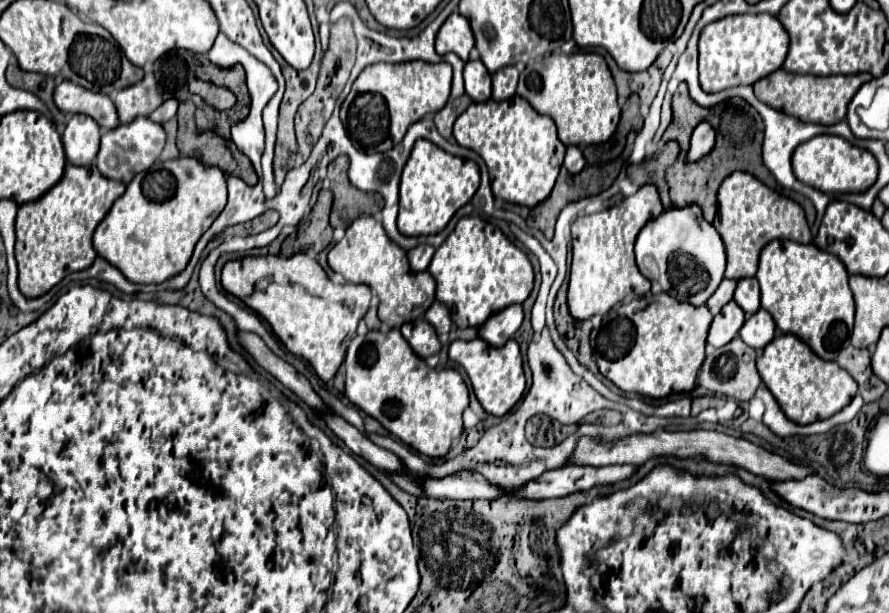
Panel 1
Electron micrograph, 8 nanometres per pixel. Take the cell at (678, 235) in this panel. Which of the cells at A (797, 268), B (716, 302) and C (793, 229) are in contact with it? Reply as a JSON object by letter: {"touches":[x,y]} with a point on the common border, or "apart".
{"A":"apart","B":{"touches":[714,291]},"C":{"touches":[723,245]}}

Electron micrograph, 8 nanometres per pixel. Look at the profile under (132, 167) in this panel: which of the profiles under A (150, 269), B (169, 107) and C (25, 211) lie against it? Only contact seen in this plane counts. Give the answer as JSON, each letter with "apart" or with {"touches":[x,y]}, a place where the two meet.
{"A":{"touches":[142,171]},"B":{"touches":[154,120]},"C":{"touches":[107,176]}}

